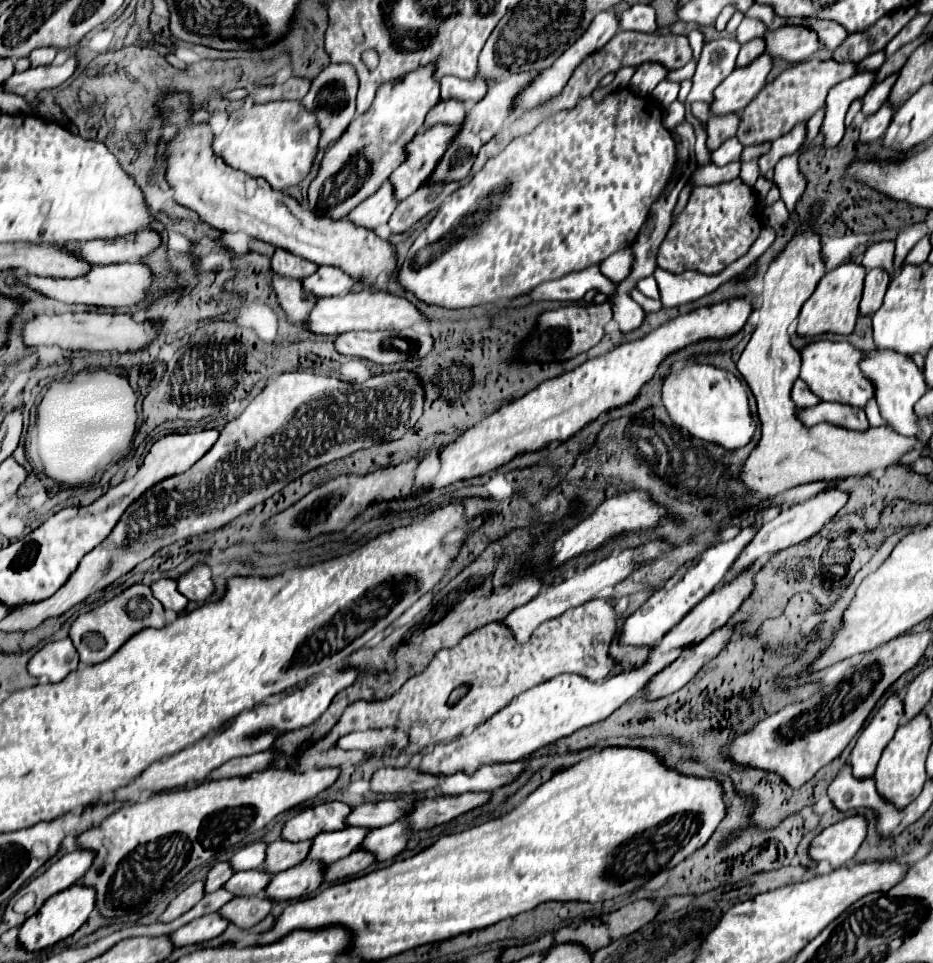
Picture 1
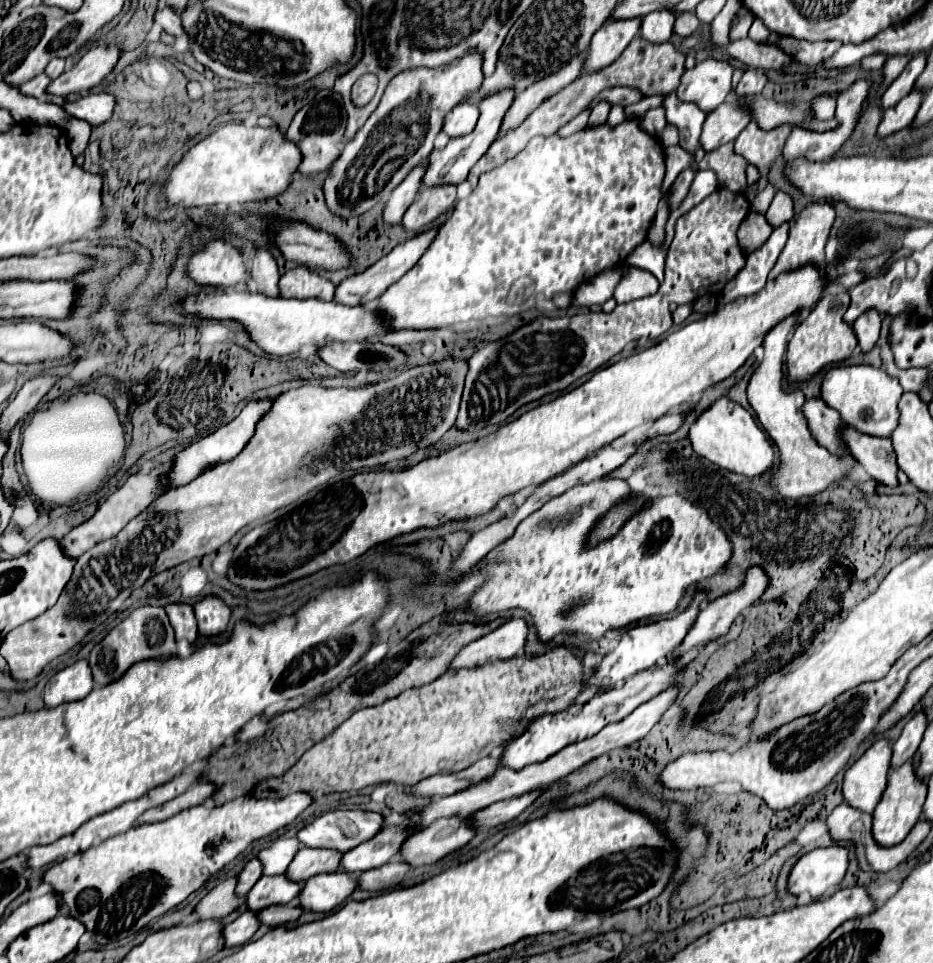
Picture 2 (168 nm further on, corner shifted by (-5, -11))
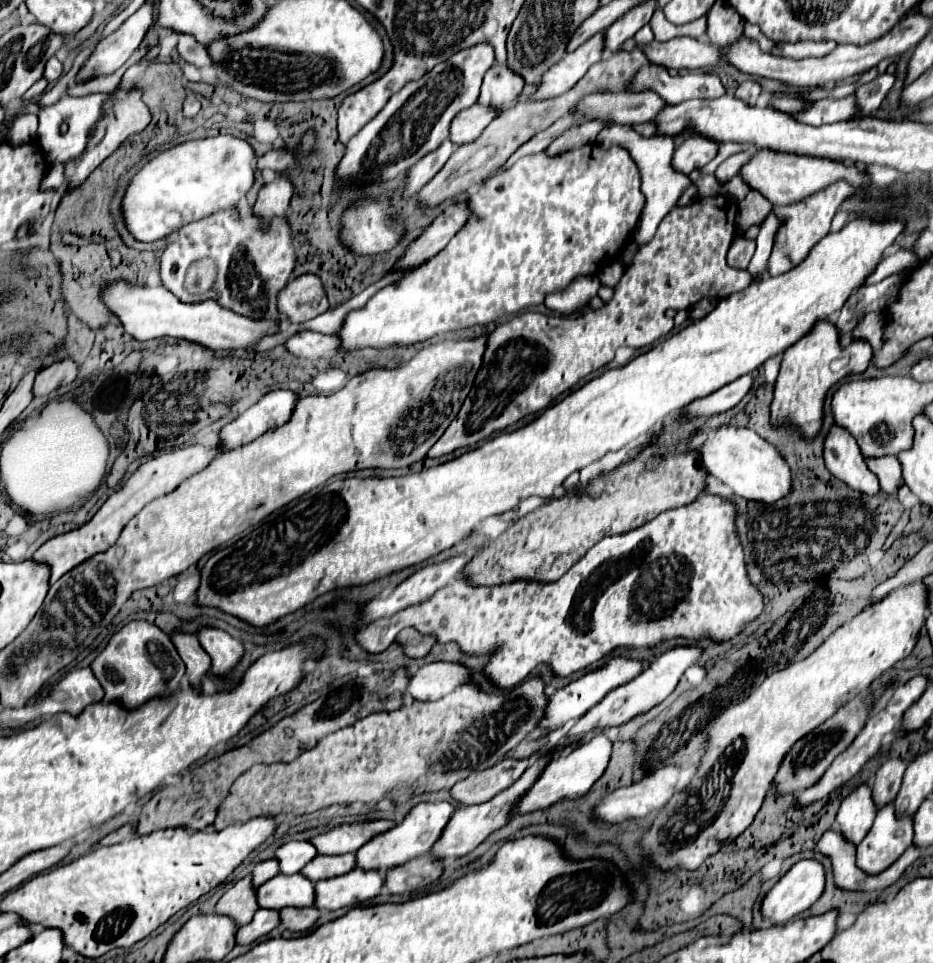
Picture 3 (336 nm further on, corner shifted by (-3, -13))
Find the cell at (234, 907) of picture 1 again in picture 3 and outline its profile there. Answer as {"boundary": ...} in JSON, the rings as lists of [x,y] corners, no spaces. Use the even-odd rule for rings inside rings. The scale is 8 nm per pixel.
{"boundary":[[[286,907],[280,909],[278,913],[280,913],[280,929],[288,931],[306,931],[320,917],[320,911],[316,907],[302,907],[302,909]]]}

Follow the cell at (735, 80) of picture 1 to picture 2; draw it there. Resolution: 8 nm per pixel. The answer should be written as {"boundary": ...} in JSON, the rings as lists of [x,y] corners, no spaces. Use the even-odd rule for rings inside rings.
{"boundary":[[[726,99],[720,107],[716,107],[706,115],[700,135],[700,147],[706,153],[710,153],[720,145],[734,141],[746,125],[748,125],[748,115],[744,115],[744,111],[736,107],[736,103],[728,103]]]}

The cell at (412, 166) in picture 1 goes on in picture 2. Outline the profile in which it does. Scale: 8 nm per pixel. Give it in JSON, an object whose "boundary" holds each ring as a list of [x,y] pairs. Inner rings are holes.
{"boundary":[[[510,89],[508,91],[496,91],[496,93],[486,95],[480,101],[480,105],[478,105],[480,107],[480,119],[478,119],[476,131],[472,131],[472,135],[466,135],[466,137],[460,137],[460,139],[450,139],[450,143],[444,149],[432,151],[432,155],[430,155],[430,167],[428,167],[426,175],[424,175],[424,183],[422,185],[428,185],[428,183],[452,183],[452,185],[458,185],[458,183],[462,183],[466,179],[468,171],[480,159],[480,155],[484,155],[484,151],[498,137],[502,119],[506,115],[506,111],[510,109],[512,101],[514,101],[514,95],[516,95],[514,89],[512,91]]]}

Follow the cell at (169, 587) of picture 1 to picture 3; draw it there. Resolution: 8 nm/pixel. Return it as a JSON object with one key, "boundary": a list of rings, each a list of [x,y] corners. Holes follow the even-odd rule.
{"boundary":[[[172,631],[172,641],[174,641],[174,647],[178,649],[178,655],[182,657],[184,665],[186,665],[186,677],[188,677],[188,681],[194,687],[198,687],[200,681],[202,681],[202,677],[210,669],[210,657],[208,657],[208,653],[200,647],[196,635],[192,635],[192,633]]]}

